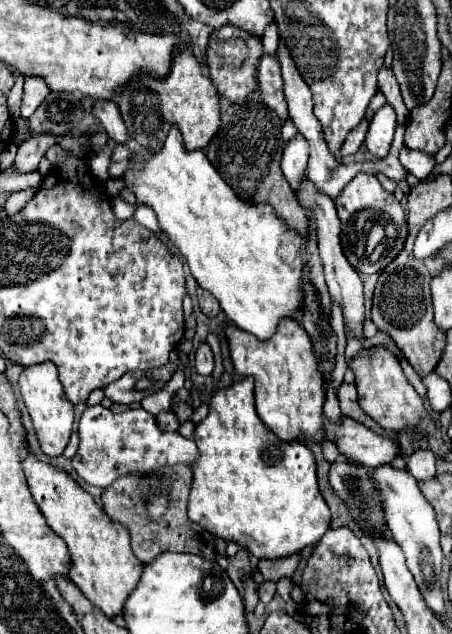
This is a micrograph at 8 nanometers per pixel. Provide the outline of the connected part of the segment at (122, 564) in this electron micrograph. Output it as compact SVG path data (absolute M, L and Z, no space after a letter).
M34 453L24 459L24 473L30 493L40 507L48 527L60 535L72 555L70 579L82 591L82 595L100 607L106 617L122 615L126 597L136 589L142 575L142 561L134 557L130 547L130 533L122 523L114 523L96 505L96 501L72 479L68 473L46 465L36 459Z

